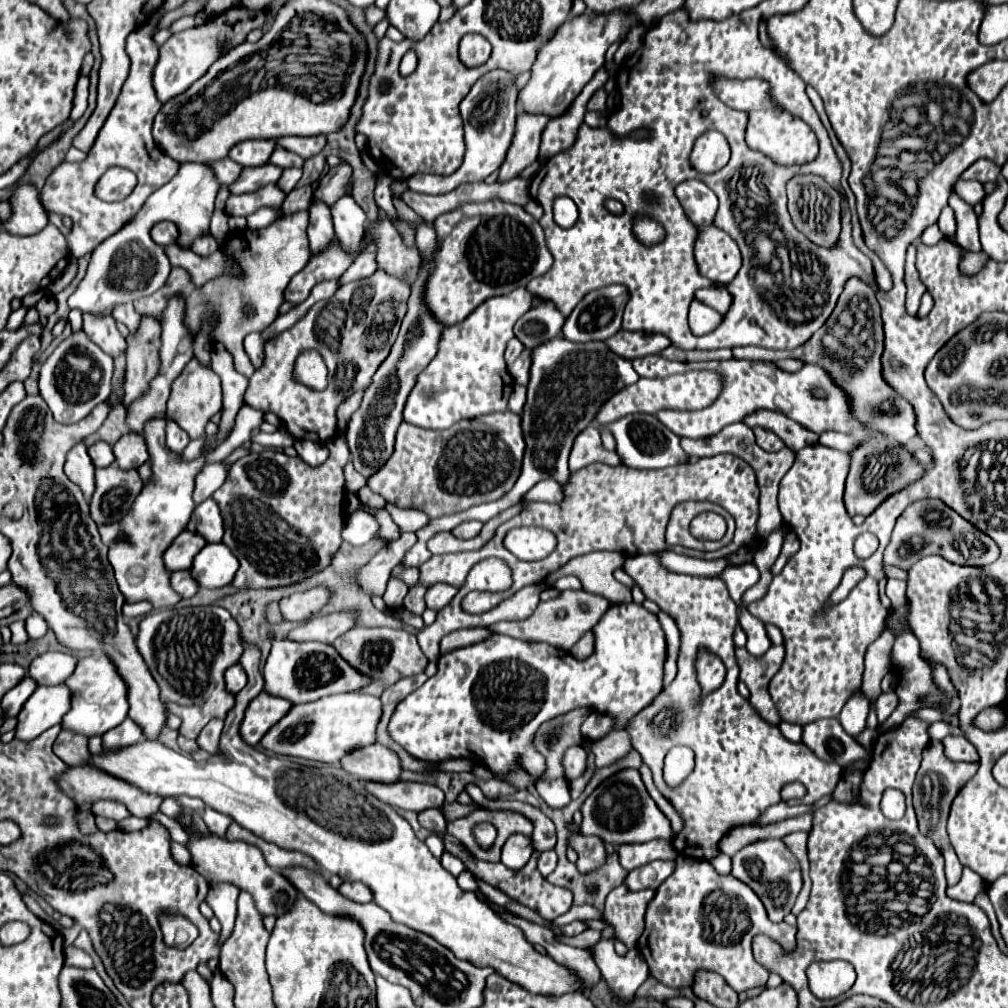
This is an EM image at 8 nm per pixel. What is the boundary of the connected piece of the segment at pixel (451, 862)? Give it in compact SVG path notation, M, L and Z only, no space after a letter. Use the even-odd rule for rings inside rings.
M443 851L443 855L441 855L441 865L449 871L449 873L453 873L455 877L459 875L459 873L463 873L463 871L467 871L467 867L463 865L463 861L459 861L455 855L451 855L451 853L447 853L447 851Z

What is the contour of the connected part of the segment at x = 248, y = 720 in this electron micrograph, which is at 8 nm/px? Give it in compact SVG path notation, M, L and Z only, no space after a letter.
M261 691L247 707L245 719L241 723L241 737L249 745L257 745L263 735L287 715L287 711L293 707L291 701L283 697L269 695L267 691Z

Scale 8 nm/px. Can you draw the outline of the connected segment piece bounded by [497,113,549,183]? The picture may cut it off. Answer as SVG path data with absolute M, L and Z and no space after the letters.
M517 115L517 127L515 127L515 139L507 151L507 159L503 161L497 181L505 183L529 167L539 153L539 135L543 133L547 125L547 115Z

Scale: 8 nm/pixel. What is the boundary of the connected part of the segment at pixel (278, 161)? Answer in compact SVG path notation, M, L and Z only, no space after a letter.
M277 147L275 153L271 155L269 163L287 169L287 167L303 167L305 159L299 157L299 155L295 155L295 153L291 153L291 151L287 151L287 149L283 149L283 147Z

